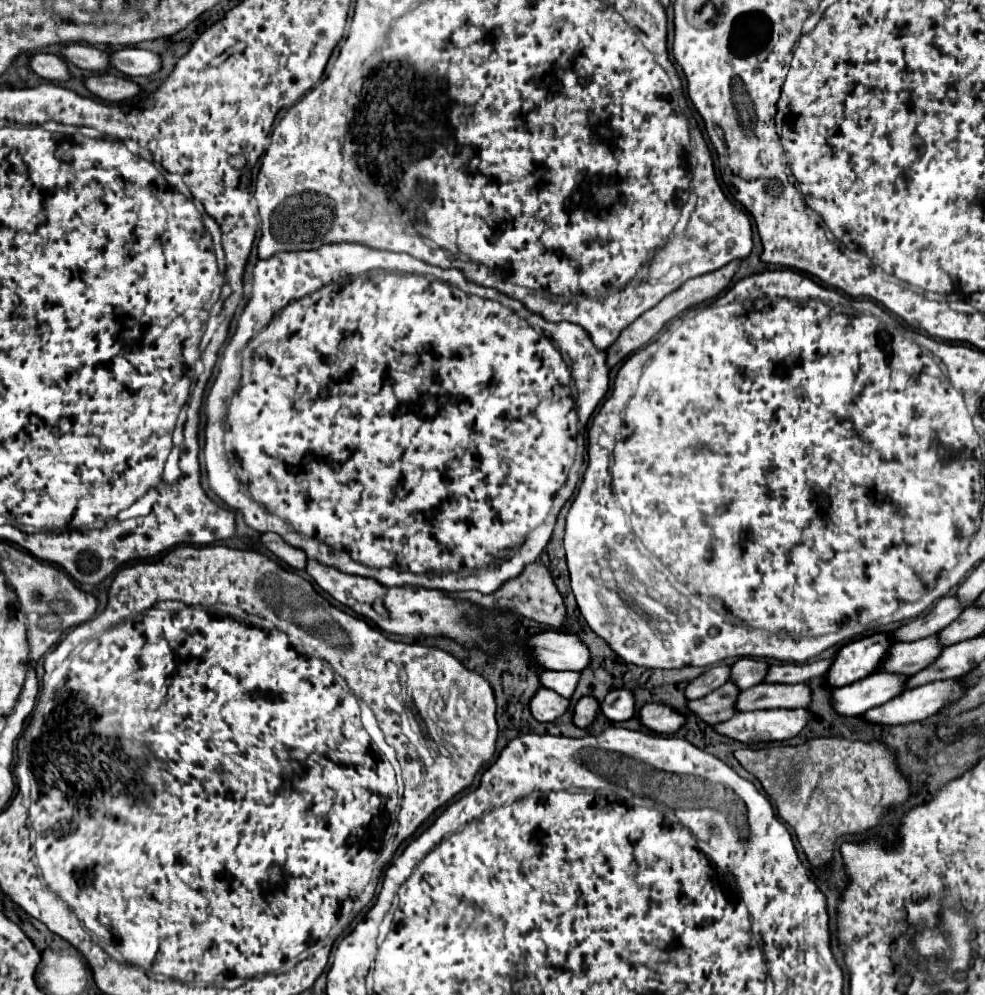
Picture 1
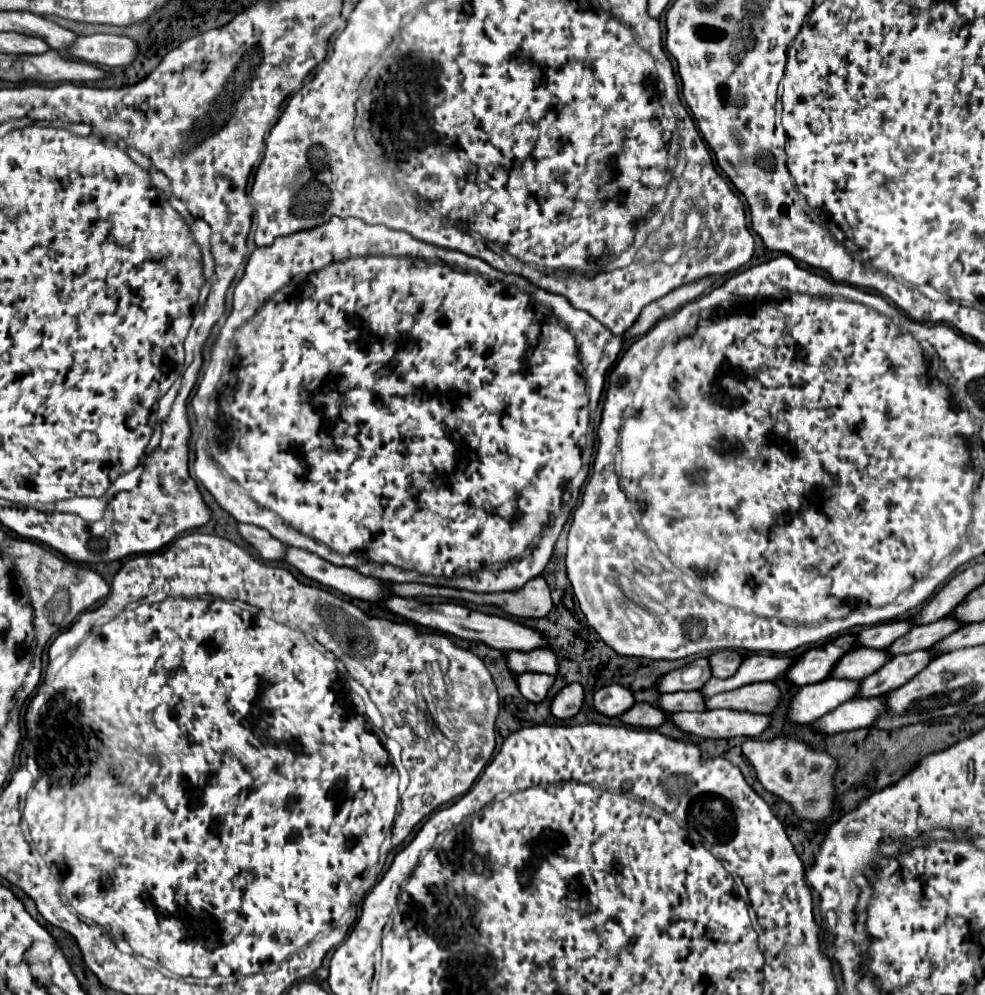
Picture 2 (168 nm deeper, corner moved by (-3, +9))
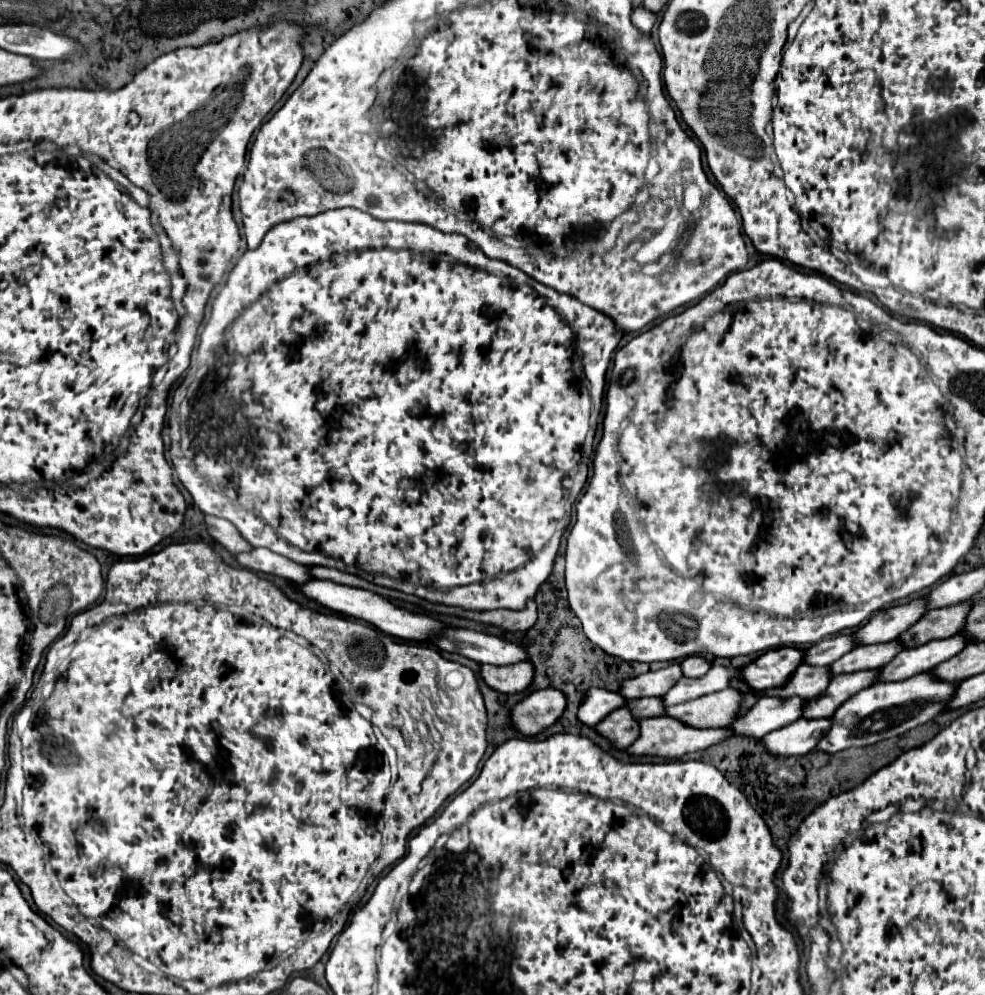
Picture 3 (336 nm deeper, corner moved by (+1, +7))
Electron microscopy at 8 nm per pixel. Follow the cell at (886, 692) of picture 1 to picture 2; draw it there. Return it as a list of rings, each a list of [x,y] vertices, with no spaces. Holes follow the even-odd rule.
[[[824,679],[820,683],[804,685],[790,699],[786,721],[794,725],[808,725],[820,719],[820,715],[836,709],[840,703],[854,699],[856,687],[858,681],[846,679]]]

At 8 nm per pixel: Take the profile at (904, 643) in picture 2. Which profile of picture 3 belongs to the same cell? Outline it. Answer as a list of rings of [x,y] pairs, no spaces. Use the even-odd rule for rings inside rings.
[[[900,639],[888,641],[888,643],[878,643],[878,645],[860,645],[854,651],[840,657],[838,661],[834,661],[830,669],[834,675],[864,671],[864,669],[880,669],[888,661],[892,661],[892,657],[896,657],[896,653],[900,653],[904,649],[906,647]]]

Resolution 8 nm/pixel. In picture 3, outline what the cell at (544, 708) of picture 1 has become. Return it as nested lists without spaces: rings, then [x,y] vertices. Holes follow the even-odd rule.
[[[518,663],[518,665],[506,665],[506,667],[482,665],[480,675],[492,689],[514,695],[514,693],[526,691],[532,685],[534,667],[532,663]]]

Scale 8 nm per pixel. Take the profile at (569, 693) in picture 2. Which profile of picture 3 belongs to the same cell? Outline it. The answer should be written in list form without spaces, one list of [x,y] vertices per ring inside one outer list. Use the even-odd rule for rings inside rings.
[[[560,689],[530,693],[512,709],[512,723],[524,735],[536,735],[550,727],[566,711],[566,695]]]

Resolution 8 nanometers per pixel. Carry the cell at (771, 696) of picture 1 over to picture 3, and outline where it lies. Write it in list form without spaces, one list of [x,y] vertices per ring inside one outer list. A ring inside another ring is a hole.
[[[728,687],[718,693],[710,693],[698,697],[688,703],[672,705],[666,709],[664,715],[676,717],[692,727],[728,727],[738,717],[738,709],[742,705],[742,695],[738,689]]]

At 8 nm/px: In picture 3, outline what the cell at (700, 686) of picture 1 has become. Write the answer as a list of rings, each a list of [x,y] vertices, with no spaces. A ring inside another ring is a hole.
[[[668,665],[660,671],[650,671],[644,675],[638,675],[634,679],[628,679],[622,683],[620,693],[628,699],[640,699],[640,697],[662,697],[664,693],[658,691],[666,691],[672,689],[672,685],[676,685],[676,681],[680,681],[684,677],[684,673],[680,673],[680,665]]]

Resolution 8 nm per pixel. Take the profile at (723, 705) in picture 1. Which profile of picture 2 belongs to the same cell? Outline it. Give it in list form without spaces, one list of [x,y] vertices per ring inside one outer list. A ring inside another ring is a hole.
[[[688,691],[688,693],[670,693],[670,695],[662,695],[656,701],[656,707],[666,711],[666,713],[674,713],[674,711],[704,711],[704,697],[698,691]]]

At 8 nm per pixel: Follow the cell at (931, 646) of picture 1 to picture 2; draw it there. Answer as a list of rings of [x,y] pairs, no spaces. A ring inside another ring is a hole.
[[[852,649],[838,659],[830,677],[860,681],[864,679],[864,675],[872,675],[872,671],[878,671],[878,667],[882,667],[888,661],[888,657],[890,655],[886,651]]]

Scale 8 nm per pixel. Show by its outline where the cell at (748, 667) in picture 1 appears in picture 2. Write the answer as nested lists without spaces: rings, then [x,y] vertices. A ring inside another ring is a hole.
[[[716,651],[714,655],[708,657],[710,669],[714,677],[728,677],[736,673],[736,667],[740,665],[740,655],[736,651]]]

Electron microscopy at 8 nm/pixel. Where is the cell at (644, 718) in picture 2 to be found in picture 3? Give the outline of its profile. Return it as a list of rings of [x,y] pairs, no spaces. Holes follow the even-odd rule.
[[[628,707],[612,711],[612,713],[610,713],[604,721],[600,721],[594,729],[596,729],[600,735],[604,735],[606,739],[610,739],[616,749],[626,749],[626,747],[630,747],[632,741],[636,741],[636,737],[640,735],[638,721],[634,719],[634,715],[632,715],[632,711],[630,711]]]

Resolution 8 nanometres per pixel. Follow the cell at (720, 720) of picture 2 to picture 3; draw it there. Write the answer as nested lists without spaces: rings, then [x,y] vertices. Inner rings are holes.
[[[644,717],[640,719],[640,737],[628,747],[628,753],[634,755],[658,755],[664,759],[680,759],[686,753],[708,749],[710,745],[716,745],[724,739],[730,739],[734,733],[728,727],[718,729],[692,729],[688,725],[682,725],[682,721],[670,719],[670,717]]]

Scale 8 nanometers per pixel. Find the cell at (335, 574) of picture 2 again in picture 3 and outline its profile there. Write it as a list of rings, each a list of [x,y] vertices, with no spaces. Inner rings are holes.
[[[254,549],[250,553],[240,553],[240,555],[236,555],[236,559],[246,569],[284,577],[294,583],[306,583],[306,581],[314,579],[314,577],[308,577],[308,569],[312,569],[312,567],[296,565],[294,561],[288,561],[288,557],[280,557],[280,555],[272,553],[270,549]]]

